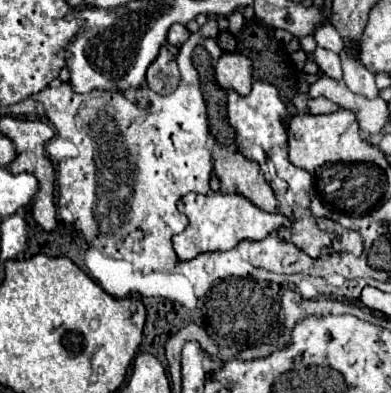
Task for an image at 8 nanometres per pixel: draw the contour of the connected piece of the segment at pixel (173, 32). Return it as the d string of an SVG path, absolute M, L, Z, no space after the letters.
M173 24L167 34L167 44L171 46L181 46L189 38L189 30L183 24Z

